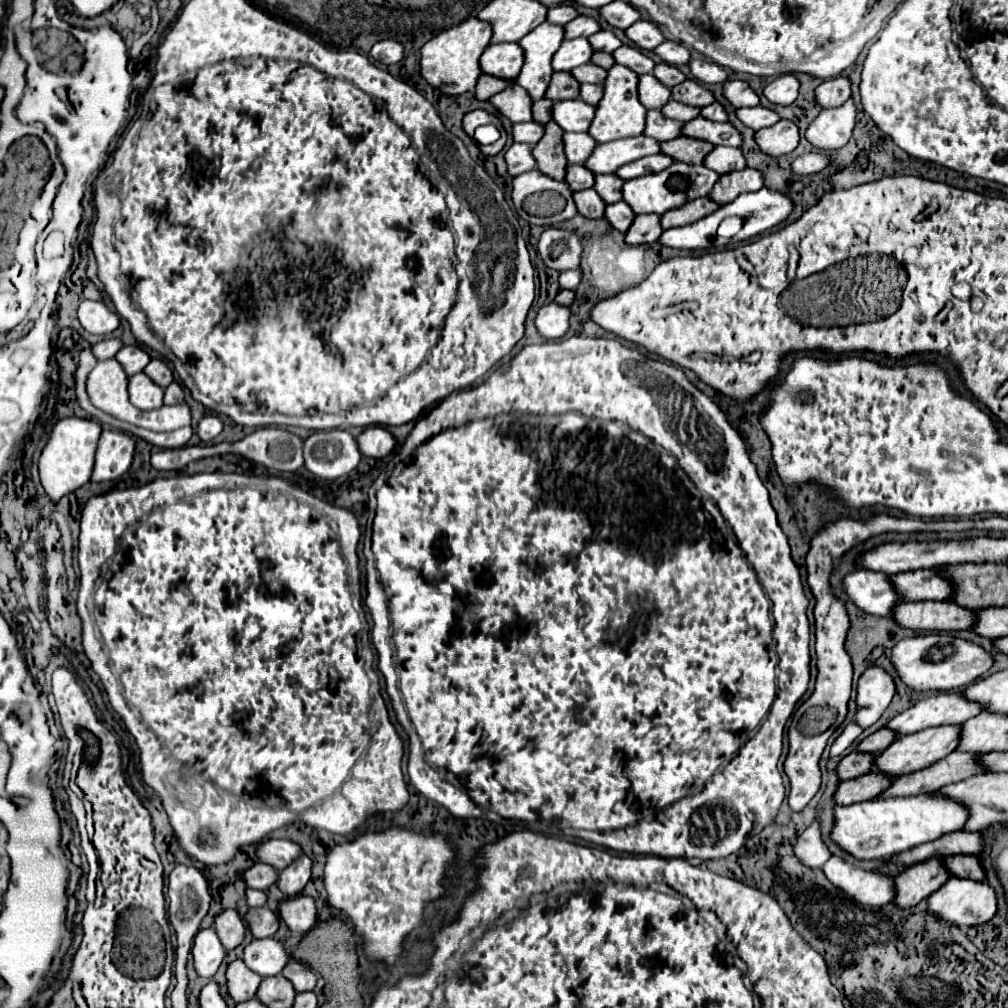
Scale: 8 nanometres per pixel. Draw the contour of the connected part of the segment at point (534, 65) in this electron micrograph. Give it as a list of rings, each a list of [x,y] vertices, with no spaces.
[[[543,22],[539,28],[531,30],[517,44],[523,48],[523,68],[515,80],[515,84],[523,86],[531,100],[541,100],[543,92],[551,80],[551,58],[563,42],[563,28]]]

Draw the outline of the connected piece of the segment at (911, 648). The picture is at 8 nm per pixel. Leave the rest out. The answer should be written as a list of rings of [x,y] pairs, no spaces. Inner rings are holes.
[[[933,632],[933,634],[921,634],[921,636],[899,640],[899,644],[891,648],[891,664],[895,666],[899,678],[917,692],[925,692],[925,690],[951,692],[983,676],[991,668],[993,660],[983,648],[979,648],[969,640]]]

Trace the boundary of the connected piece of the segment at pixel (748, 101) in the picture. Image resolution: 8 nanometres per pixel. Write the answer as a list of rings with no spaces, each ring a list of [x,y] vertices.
[[[727,80],[723,84],[723,96],[735,106],[735,108],[743,108],[743,106],[755,106],[757,104],[757,94],[741,80]]]

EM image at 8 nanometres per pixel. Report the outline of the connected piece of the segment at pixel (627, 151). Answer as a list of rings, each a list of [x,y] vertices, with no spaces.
[[[633,136],[627,140],[615,140],[611,144],[599,144],[583,166],[593,174],[613,174],[623,164],[649,154],[659,154],[659,142],[651,140],[649,136]]]

